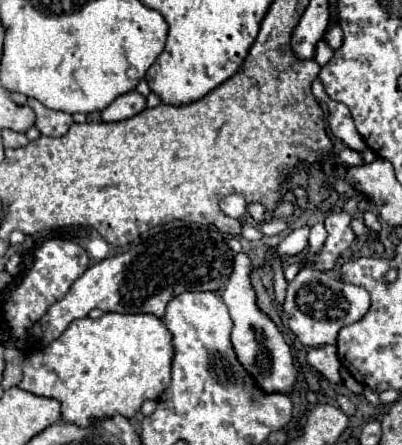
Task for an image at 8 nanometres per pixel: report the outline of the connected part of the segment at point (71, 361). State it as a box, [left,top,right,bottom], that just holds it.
[19,314,171,428]

